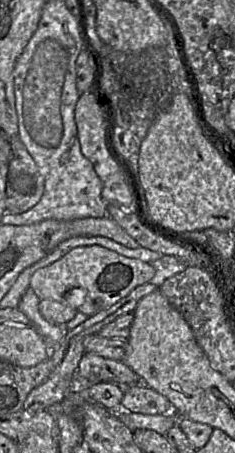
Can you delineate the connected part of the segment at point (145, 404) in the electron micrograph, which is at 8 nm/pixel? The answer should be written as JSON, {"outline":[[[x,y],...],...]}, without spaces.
{"outline":[[[145,384],[122,386],[124,395],[121,401],[123,410],[144,415],[176,413],[171,402]]]}

